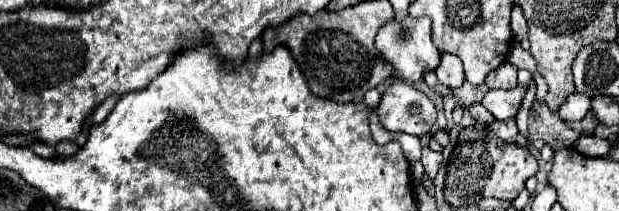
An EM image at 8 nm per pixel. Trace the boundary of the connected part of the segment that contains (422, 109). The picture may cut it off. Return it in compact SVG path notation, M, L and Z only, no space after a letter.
M394 81L378 105L378 117L384 129L410 135L428 133L436 121L434 103L404 81Z

